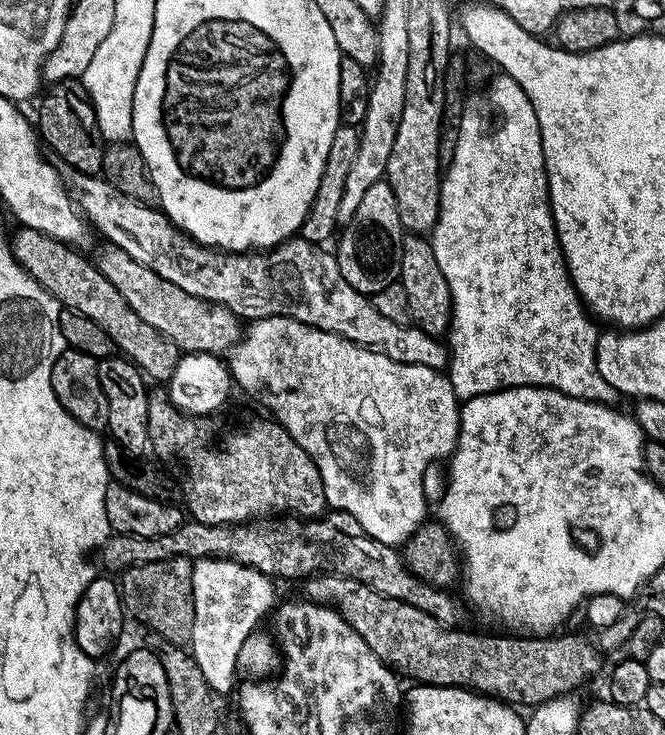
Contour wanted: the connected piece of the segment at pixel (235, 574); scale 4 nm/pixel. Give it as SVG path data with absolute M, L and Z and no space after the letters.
M207 556L192 566L194 582L194 634L190 651L217 697L223 698L238 684L238 650L242 642L257 631L260 619L267 617L277 603L273 581L257 568L239 564L237 560L225 560Z

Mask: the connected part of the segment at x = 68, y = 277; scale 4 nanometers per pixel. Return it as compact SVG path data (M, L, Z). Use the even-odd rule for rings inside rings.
M20 226L15 230L17 232L13 231L10 236L14 258L28 271L29 276L34 277L42 287L48 290L61 306L69 312L81 312L86 318L90 318L90 322L98 322L98 326L102 326L102 330L106 330L106 334L110 334L116 352L131 360L149 381L167 382L172 377L174 366L182 355L180 349L175 348L171 340L158 334L158 330L154 330L154 326L146 326L146 322L142 322L142 318L138 318L138 314L134 314L134 310L130 310L130 306L126 306L126 298L122 298L122 294L118 294L118 290L114 290L114 285L96 269L95 263L89 257L87 260L80 250L73 250L69 245L63 244L61 240L50 238L33 228Z

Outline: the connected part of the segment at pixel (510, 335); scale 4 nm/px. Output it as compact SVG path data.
M496 74L492 85L488 88L488 104L496 111L500 125L492 128L490 121L484 117L480 108L465 107L461 118L461 130L458 132L458 144L455 147L452 164L443 173L440 182L440 213L430 233L430 243L434 250L434 258L438 258L438 266L450 286L452 295L452 323L450 325L450 363L446 369L449 382L454 386L457 400L463 402L475 396L484 396L488 392L498 392L502 388L553 388L567 396L593 400L596 404L615 405L618 394L602 374L598 374L596 365L597 325L589 315L572 284L564 255L558 242L556 223L552 217L552 203L548 197L548 175L544 165L544 151L542 150L542 134L538 130L538 114L534 114L534 106L530 106L530 98L526 98L526 90L514 82L514 78L503 74Z

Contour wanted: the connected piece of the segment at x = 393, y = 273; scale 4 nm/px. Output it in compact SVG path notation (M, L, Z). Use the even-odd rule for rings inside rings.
M387 179L374 182L374 186L366 190L361 204L358 205L358 210L354 210L354 218L350 218L350 222L343 225L339 233L340 245L334 248L334 255L338 262L338 270L342 270L342 278L346 278L346 282L350 282L354 290L358 290L369 298L378 290L384 289L385 286L397 283L400 279L400 263L405 235L402 222L398 218L398 202L394 202L394 190L390 190Z

